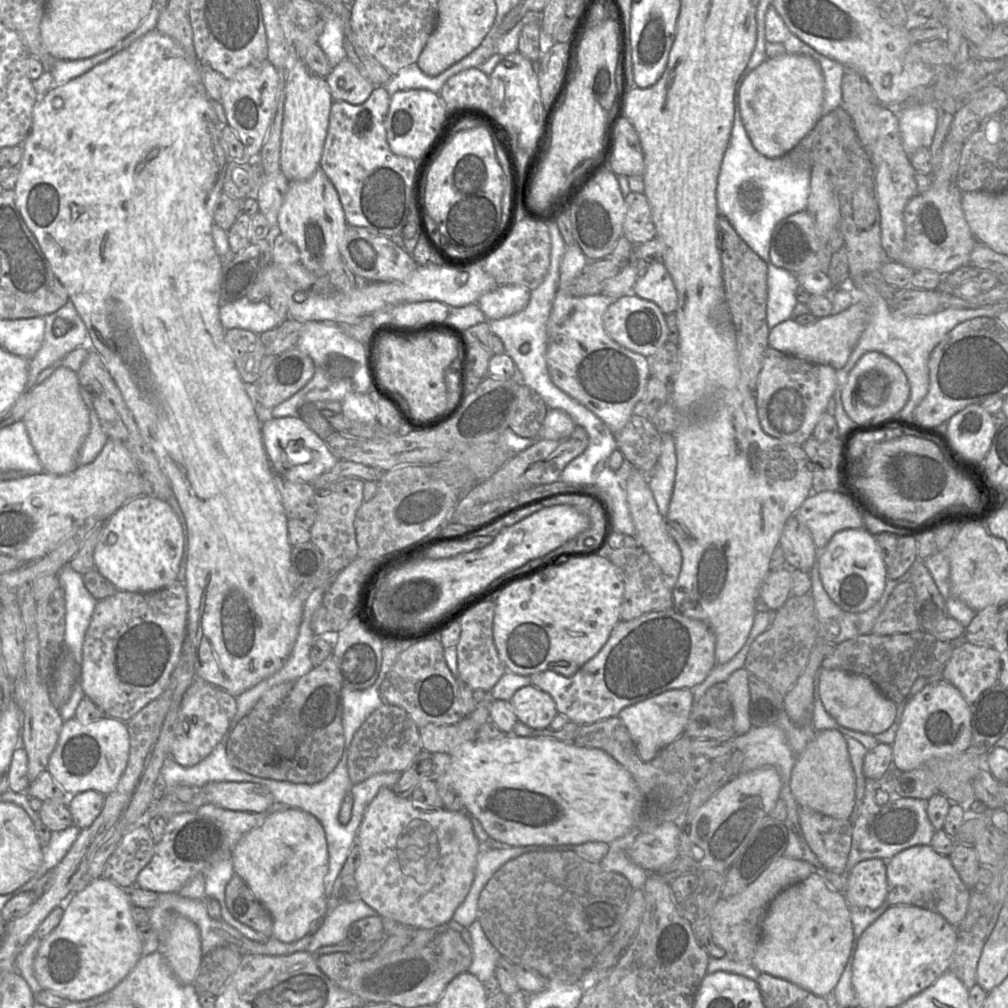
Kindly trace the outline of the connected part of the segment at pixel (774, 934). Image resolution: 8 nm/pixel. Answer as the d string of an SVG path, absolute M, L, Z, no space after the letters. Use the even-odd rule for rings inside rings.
M817 870L817 872L814 872L805 880L792 886L789 886L788 888L783 890L770 903L768 910L761 923L760 941L755 951L752 963L761 973L770 974L774 977L787 980L818 996L826 997L827 995L831 994L834 991L835 987L838 984L838 981L840 980L845 970L846 964L848 962L851 953L853 939L854 939L854 931L850 907L845 899L845 896L837 892L836 889L833 889L827 882L827 880L822 876L822 874L819 873L819 871Z

